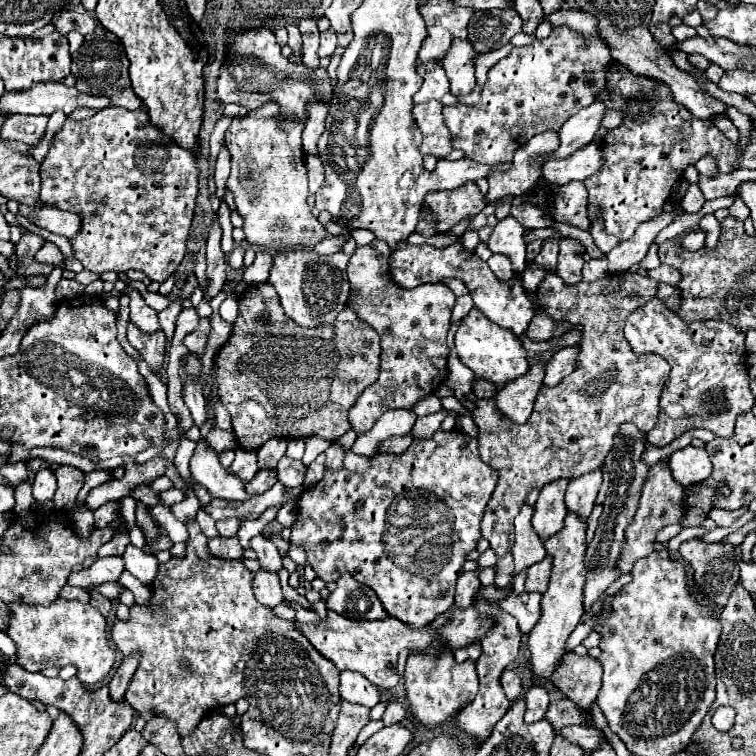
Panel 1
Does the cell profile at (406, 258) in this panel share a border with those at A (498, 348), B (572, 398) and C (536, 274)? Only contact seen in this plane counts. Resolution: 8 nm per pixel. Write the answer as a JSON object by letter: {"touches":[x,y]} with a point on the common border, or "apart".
{"A":{"touches":[496,322]},"B":{"touches":[531,304]},"C":{"touches":[523,286]}}

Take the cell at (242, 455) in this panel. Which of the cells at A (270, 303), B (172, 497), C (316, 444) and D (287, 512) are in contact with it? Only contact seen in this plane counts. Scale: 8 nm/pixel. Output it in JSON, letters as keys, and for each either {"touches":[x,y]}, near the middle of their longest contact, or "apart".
{"A":{"touches":[246,448]},"B":"apart","C":"apart","D":"apart"}

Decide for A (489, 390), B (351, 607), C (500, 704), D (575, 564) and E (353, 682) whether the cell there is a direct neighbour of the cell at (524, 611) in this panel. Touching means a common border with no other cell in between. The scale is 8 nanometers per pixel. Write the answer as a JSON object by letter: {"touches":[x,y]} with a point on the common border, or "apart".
{"A":"apart","B":"apart","C":{"touches":[502,609]},"D":{"touches":[540,615]},"E":"apart"}

